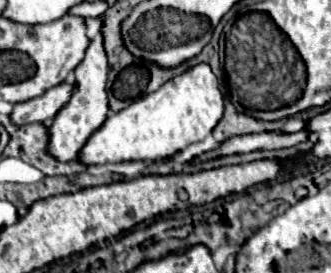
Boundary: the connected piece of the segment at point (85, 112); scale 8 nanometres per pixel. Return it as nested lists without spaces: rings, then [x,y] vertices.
[[[87,26],[87,38],[91,40],[83,60],[79,62],[79,68],[75,68],[75,92],[71,94],[71,100],[67,102],[67,108],[55,116],[53,124],[47,128],[51,132],[51,144],[47,144],[47,152],[55,156],[55,160],[75,160],[87,138],[105,122],[107,112],[109,112],[109,102],[107,102],[107,92],[105,92],[105,82],[107,82],[107,56],[103,50],[103,36],[99,26]]]

